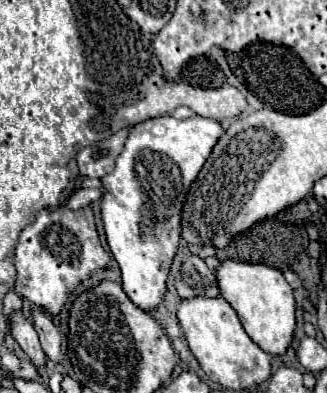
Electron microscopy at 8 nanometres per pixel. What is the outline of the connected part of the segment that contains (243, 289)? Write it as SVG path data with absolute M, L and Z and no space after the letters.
M222 262L216 272L220 296L236 310L246 334L268 354L282 356L294 340L296 330L296 302L294 290L284 280L282 272L264 264L248 262Z

